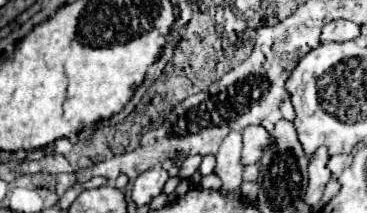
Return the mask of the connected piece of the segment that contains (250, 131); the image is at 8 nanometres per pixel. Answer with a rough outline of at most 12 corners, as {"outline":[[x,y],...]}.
{"outline":[[262,125],[242,131],[242,165],[258,163],[268,147]]}

